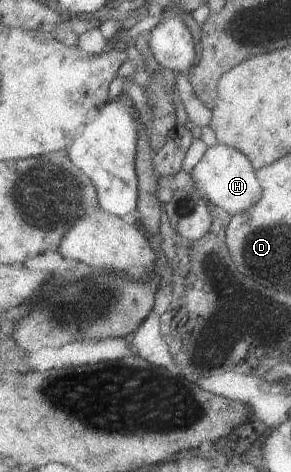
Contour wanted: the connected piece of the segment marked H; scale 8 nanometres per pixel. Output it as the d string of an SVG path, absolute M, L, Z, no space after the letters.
M217 143L206 150L191 172L194 183L208 195L210 203L213 206L226 209L234 216L251 209L264 196L264 189L256 171L256 167L246 153L230 145Z

